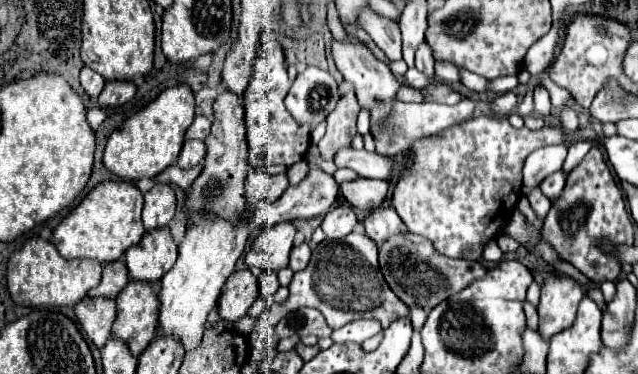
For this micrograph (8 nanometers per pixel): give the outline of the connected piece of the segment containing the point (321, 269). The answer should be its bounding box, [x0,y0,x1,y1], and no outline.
[256,232,410,332]

